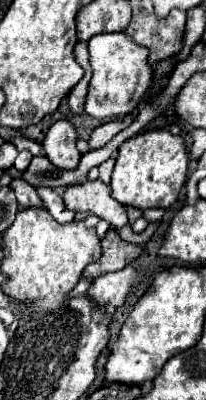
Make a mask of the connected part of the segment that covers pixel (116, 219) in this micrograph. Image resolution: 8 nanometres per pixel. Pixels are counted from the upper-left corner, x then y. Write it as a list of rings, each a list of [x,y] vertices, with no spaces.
[[[88,180],[80,186],[68,186],[64,192],[64,202],[68,210],[94,214],[114,228],[128,224],[126,208],[112,198],[110,188],[102,180]]]

